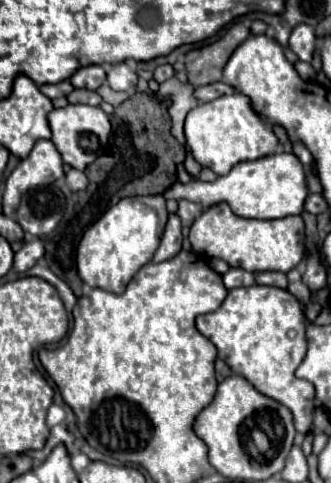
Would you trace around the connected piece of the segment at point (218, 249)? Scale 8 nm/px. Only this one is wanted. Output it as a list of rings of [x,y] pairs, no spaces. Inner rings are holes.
[[[225,202],[215,204],[195,218],[189,242],[195,252],[209,258],[221,258],[229,266],[239,266],[249,272],[279,270],[289,272],[305,256],[305,224],[301,216],[287,216],[279,220],[247,220],[237,216]]]

